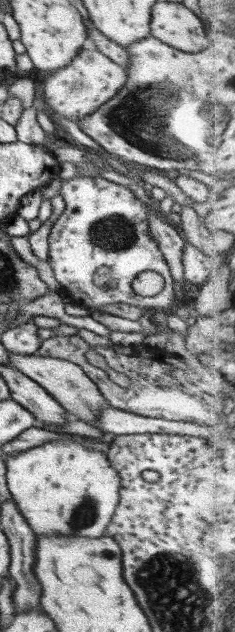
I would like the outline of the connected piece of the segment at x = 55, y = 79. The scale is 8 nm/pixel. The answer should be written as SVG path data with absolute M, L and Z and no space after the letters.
M87 44L70 59L70 63L52 71L50 76L44 79L43 101L55 114L77 123L82 117L96 111L110 97L114 97L124 87L124 83L126 70Z

